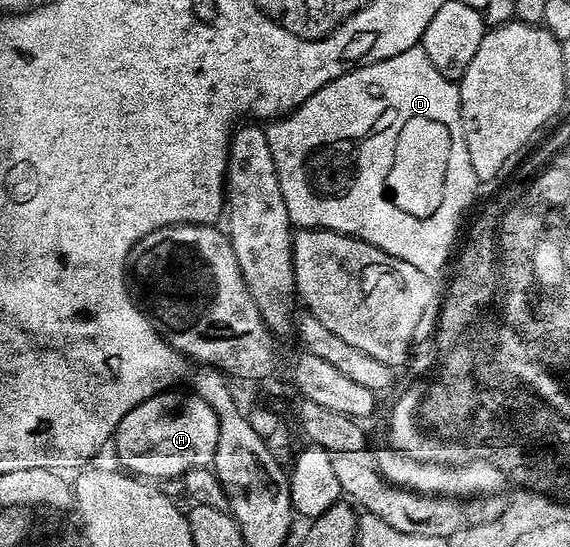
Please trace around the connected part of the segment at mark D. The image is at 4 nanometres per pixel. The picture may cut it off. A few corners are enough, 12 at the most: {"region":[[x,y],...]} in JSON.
{"region":[[422,46],[265,131],[296,229],[432,278],[481,181]]}

